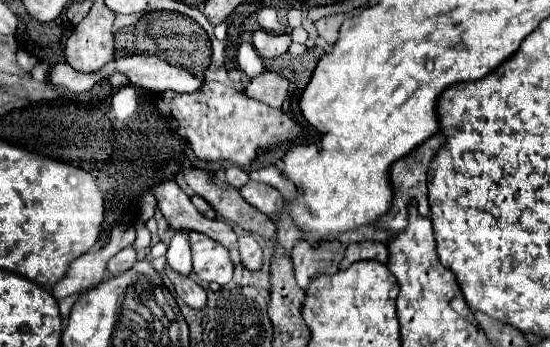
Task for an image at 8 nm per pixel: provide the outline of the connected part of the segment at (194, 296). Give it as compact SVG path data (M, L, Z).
M165 264L165 276L173 282L177 296L189 304L191 308L203 308L207 304L207 296L205 296L205 288L199 286L191 276L183 276L179 272L175 272L169 264Z

